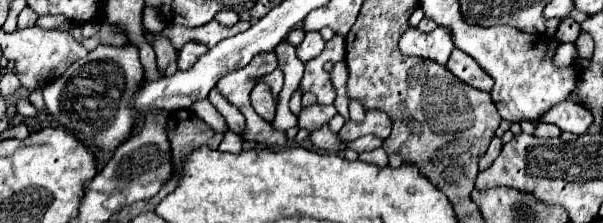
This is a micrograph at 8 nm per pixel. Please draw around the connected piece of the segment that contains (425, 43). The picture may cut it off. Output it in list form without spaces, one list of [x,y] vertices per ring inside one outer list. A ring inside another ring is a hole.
[[[438,26],[432,32],[420,32],[418,28],[408,28],[402,34],[398,48],[404,56],[418,56],[434,60],[438,64],[446,64],[450,52],[454,50],[454,42],[444,26]]]

